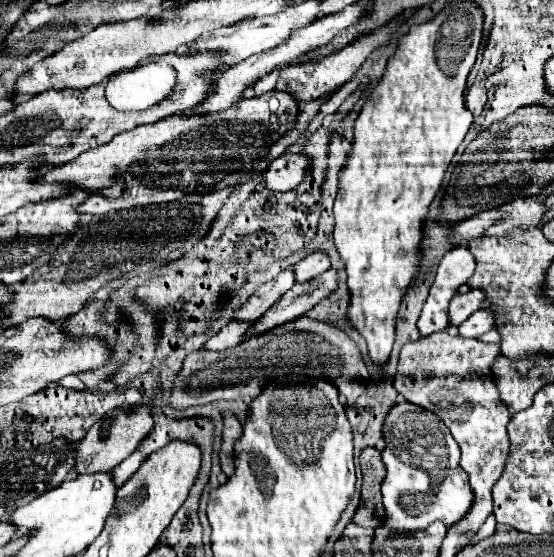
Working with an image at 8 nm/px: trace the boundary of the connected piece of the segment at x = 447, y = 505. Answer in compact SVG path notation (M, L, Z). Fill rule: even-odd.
M399 402L385 418L383 436L387 442L383 450L387 476L381 486L385 526L415 531L426 529L435 520L441 520L447 528L463 520L471 510L473 492L467 484L467 472L459 468L459 446L447 428L445 432L429 432L429 412L417 404Z

